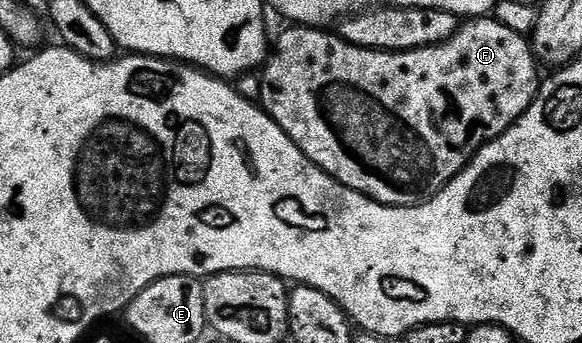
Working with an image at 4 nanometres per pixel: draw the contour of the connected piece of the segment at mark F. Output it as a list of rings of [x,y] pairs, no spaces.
[[[471,18],[463,22],[458,32],[448,41],[415,51],[373,51],[367,47],[346,43],[341,35],[326,29],[301,25],[287,26],[287,31],[280,32],[275,43],[273,40],[272,50],[267,54],[266,62],[261,68],[260,106],[270,114],[272,121],[276,121],[276,125],[280,125],[280,129],[284,129],[284,133],[288,133],[288,137],[292,137],[292,141],[321,171],[328,173],[348,189],[375,199],[385,207],[418,207],[427,203],[436,193],[443,191],[472,162],[474,154],[486,143],[500,137],[500,133],[504,133],[516,123],[538,95],[540,64],[534,57],[531,40],[527,36],[525,39],[520,32],[513,31],[508,24],[494,18]]]

